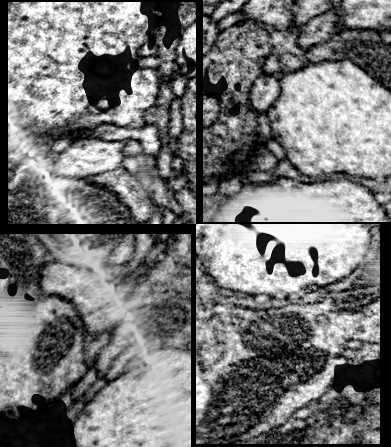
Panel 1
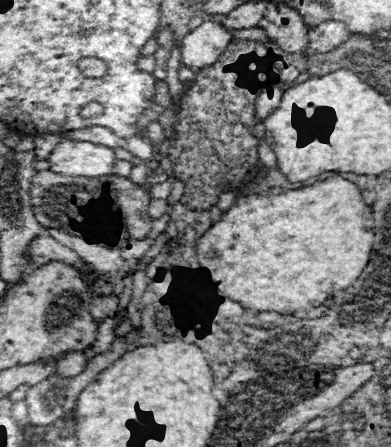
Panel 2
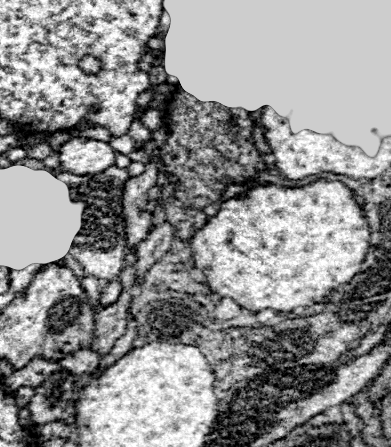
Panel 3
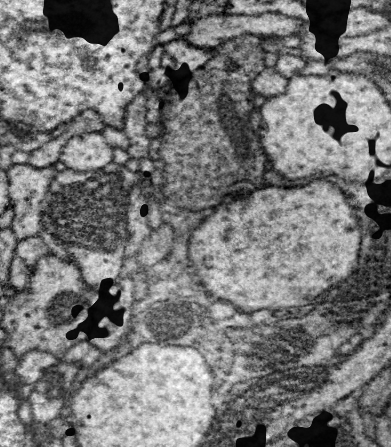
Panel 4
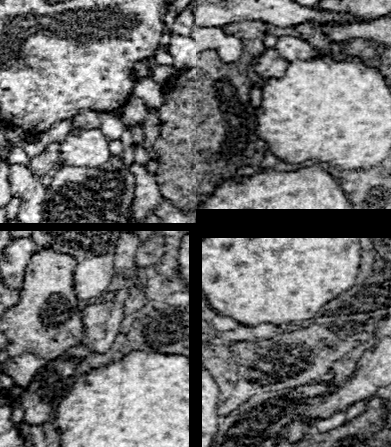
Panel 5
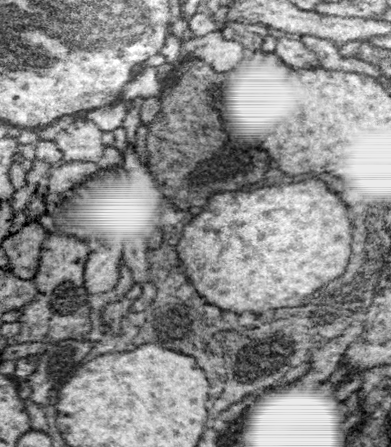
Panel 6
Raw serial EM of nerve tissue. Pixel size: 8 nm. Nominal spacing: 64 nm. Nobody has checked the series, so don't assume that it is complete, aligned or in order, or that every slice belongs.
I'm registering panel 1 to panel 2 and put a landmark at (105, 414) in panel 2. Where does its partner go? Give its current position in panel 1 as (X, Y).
(94, 445)

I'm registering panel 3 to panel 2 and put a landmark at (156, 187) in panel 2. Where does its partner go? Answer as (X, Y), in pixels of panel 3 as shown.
(151, 183)

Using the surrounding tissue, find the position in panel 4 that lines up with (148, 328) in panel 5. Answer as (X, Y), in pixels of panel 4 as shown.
(155, 321)

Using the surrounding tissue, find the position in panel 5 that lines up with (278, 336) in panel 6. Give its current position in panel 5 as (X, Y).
(290, 346)

